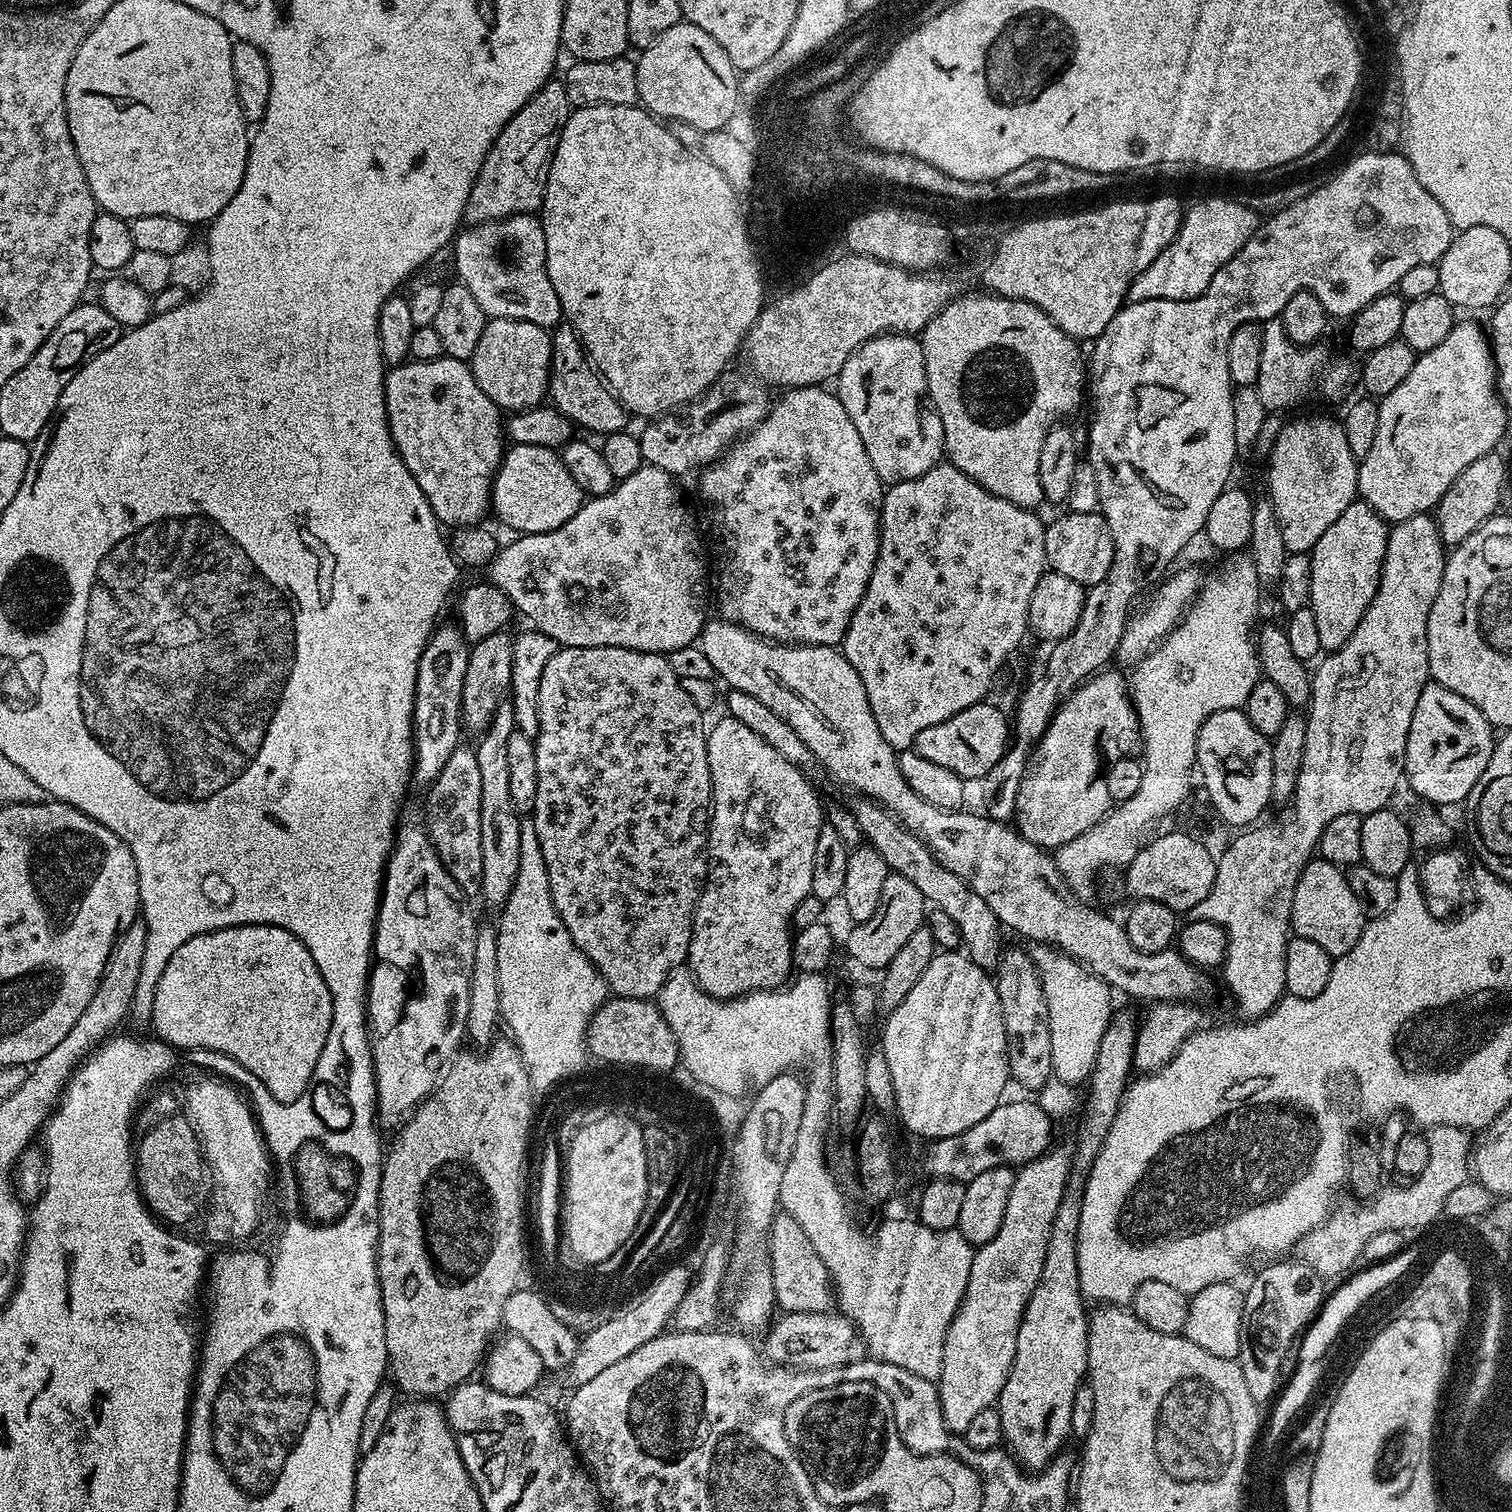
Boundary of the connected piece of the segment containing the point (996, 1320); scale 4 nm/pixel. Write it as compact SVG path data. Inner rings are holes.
M1059 1146L1049 1148L1028 1164L1019 1165L1014 1187L1010 1189L1010 1198L1006 1198L1006 1215L1002 1218L1002 1226L998 1226L998 1234L994 1234L990 1242L979 1245L973 1251L964 1297L946 1330L938 1381L942 1418L953 1434L964 1433L966 1426L970 1426L970 1421L980 1411L993 1407L1002 1394L1002 1386L1006 1386L1006 1378L1014 1362L1014 1350L1018 1346L1018 1326L1030 1302L1030 1294L1034 1294L1034 1286L1038 1286L1042 1262L1046 1262L1050 1226L1054 1226L1054 1214L1058 1214L1058 1206L1064 1197L1071 1171L1072 1157L1069 1149Z

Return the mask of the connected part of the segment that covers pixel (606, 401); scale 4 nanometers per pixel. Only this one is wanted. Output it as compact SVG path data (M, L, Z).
M561 322L551 329L552 353L550 354L550 374L548 375L547 399L551 407L557 408L577 429L585 428L588 432L600 432L601 437L611 432L623 432L629 427L629 413L616 398L615 392L607 387L596 371L588 353L584 351L584 343L572 329L571 324Z

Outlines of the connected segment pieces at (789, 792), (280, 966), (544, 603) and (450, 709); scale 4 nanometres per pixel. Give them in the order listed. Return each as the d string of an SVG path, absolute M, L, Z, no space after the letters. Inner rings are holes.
M721 715L716 725L707 729L708 733L708 761L710 762L710 778L712 779L712 807L710 809L710 823L708 826L708 875L700 889L700 901L696 903L696 913L692 916L692 937L688 947L686 967L696 979L696 984L706 994L719 1000L737 1000L740 996L751 996L753 992L763 992L770 988L778 988L789 983L794 972L792 963L792 915L798 909L798 904L812 894L812 879L814 878L814 849L818 846L818 834L826 823L826 812L820 808L820 800L812 789L812 784L803 776L797 765L791 764L770 742L758 738L754 730L742 726L733 716Z
M243 924L233 928L219 928L216 932L203 932L190 942L182 942L174 954L166 962L166 970L162 970L162 978L158 978L158 986L154 990L154 1010L150 1028L153 1028L155 1035L164 1043L172 1045L173 1049L180 1048L205 1048L208 1052L221 1052L224 1056L229 1056L236 1063L236 1066L250 1070L258 1082L264 1084L269 1097L277 1105L293 1104L308 1089L312 1082L314 1066L318 1066L318 1054L322 1054L322 1046L326 1046L326 1034L330 1034L332 1025L332 995L318 970L318 965L314 963L314 958L310 958L310 950L306 950L304 943L299 940L294 933L285 928L279 928L273 924Z
M641 464L638 470L634 470L634 474L630 474L630 478L619 481L616 487L611 488L606 494L601 496L594 496L588 499L585 499L581 503L580 508L574 514L574 518L570 518L570 522L566 522L562 526L558 526L558 530L550 530L549 532L534 532L531 534L520 534L515 537L516 541L513 544L508 544L499 549L498 552L498 565L500 564L500 577L494 580L494 583L497 588L501 588L502 591L506 594L506 598L511 602L513 609L517 613L520 612L525 616L526 619L532 620L531 627L535 631L546 634L550 638L554 638L557 642L557 645L563 646L565 648L585 648L586 646L618 646L619 648L629 648L630 650L638 650L639 652L658 652L661 654L673 654L679 648L684 648L687 644L695 645L700 639L700 631L703 630L706 623L706 615L704 616L704 611L708 608L708 600L710 604L710 568L704 565L704 548L706 552L706 544L700 541L700 532L696 529L696 520L692 517L692 512L688 509L688 504L684 501L684 496L680 493L680 488L678 485L677 477L670 475L666 470L662 470L658 466L653 464Z
M441 623L432 633L418 662L418 682L414 694L412 738L414 741L414 780L418 785L431 785L438 778L446 758L461 743L462 682L466 678L466 662L470 645L455 623Z

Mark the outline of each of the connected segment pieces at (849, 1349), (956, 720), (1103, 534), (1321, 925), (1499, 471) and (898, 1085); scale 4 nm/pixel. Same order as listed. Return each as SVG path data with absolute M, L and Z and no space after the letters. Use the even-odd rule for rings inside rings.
M839 1311L784 1312L781 1317L767 1329L768 1337L762 1343L763 1355L773 1365L793 1370L822 1371L865 1359L864 1337L855 1324Z
M981 702L954 714L954 718L946 718L938 726L926 726L922 734L918 734L914 750L922 758L927 758L937 766L946 766L946 770L954 770L966 782L979 781L981 776L1003 758L1010 747L1010 720L1004 717L1000 708L989 702Z
M1065 511L1063 515L1044 529L1047 567L1085 586L1105 583L1116 553L1110 526L1099 511L1090 514Z
M1316 858L1309 862L1302 870L1302 874L1298 878L1298 886L1294 890L1291 931L1302 938L1310 938L1310 942L1318 942L1318 946L1322 946L1322 950L1326 950L1335 958L1344 956L1356 945L1365 923L1366 909L1354 894L1354 890L1350 890L1347 875L1325 860Z
M1488 452L1478 462L1470 462L1458 478L1446 490L1440 503L1434 509L1436 528L1440 531L1440 538L1445 545L1455 546L1461 544L1478 526L1482 526L1491 516L1497 515L1500 504L1500 495L1504 492L1504 468L1506 462L1497 452Z
M940 950L936 957L926 966L922 978L910 989L910 994L902 998L902 1003L893 1012L887 1013L884 1024L884 1033L880 1036L879 1051L884 1053L887 1064L890 1065L890 1079L894 1082L892 1099L894 1101L895 1115L900 1115L900 1120L916 1136L925 1136L925 1141L950 1138L954 1134L963 1134L970 1130L977 1122L982 1122L990 1110L994 1110L1005 1099L1004 1087L1010 1084L1008 1074L1008 1055L1006 1054L1006 1026L1002 1026L1002 1010L998 1006L995 979L985 969L978 967L971 958L960 950Z

